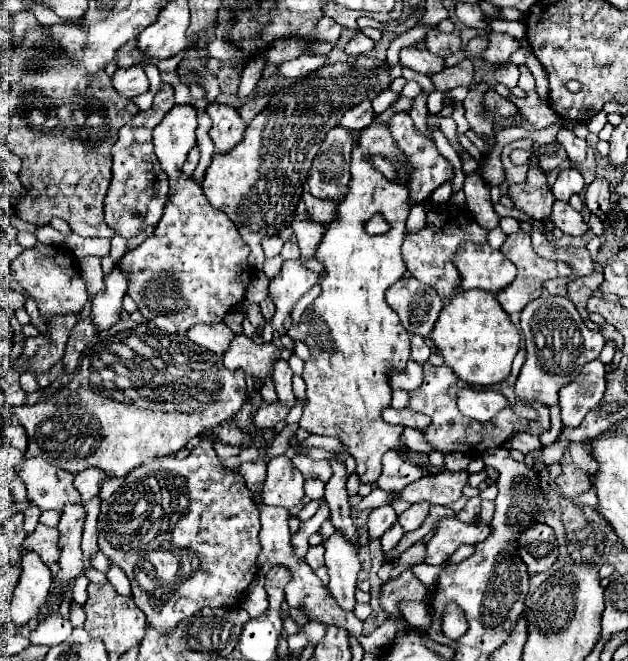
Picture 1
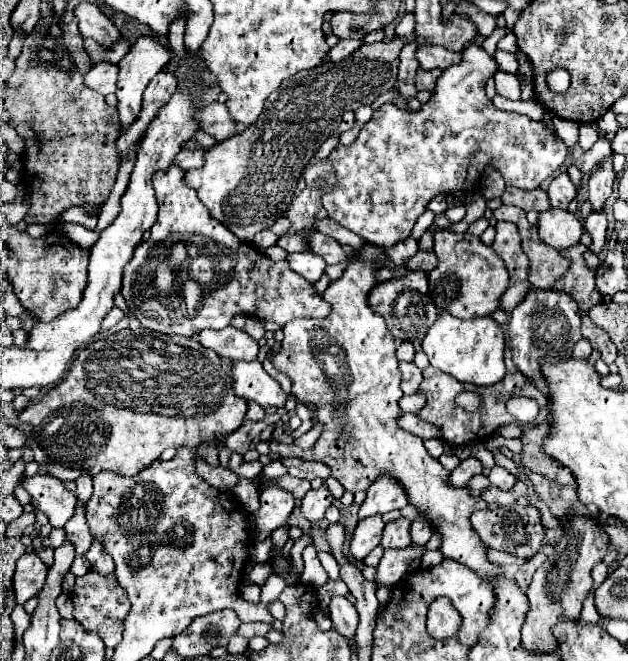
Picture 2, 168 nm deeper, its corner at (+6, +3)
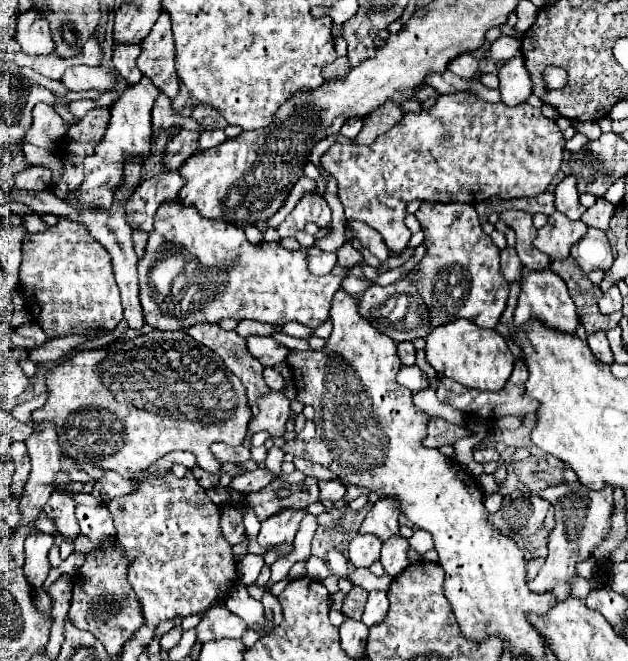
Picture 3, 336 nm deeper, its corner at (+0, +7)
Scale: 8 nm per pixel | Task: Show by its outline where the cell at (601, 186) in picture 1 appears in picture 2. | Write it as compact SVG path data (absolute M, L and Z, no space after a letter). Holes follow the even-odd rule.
M591 213L587 219L585 219L585 225L583 225L585 233L591 235L591 245L587 245L587 249L595 255L601 253L603 245L605 245L605 231L607 231L607 219L605 219L605 213Z

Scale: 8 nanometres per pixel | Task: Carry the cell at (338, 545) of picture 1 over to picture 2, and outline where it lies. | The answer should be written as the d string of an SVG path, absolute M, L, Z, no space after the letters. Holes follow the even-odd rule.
M333 597L329 603L329 617L333 621L333 629L343 635L345 639L351 639L357 629L357 613L355 605L349 603L345 597Z

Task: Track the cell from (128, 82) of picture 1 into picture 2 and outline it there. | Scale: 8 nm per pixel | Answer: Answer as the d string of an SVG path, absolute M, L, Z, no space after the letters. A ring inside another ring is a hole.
M97 63L93 65L85 77L83 77L85 87L101 93L101 95L109 95L115 93L115 85L117 85L117 65L113 63Z

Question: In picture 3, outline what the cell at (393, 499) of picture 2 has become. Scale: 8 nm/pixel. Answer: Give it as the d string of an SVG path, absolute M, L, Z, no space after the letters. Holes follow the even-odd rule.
M379 497L379 501L373 503L371 511L361 523L361 533L373 533L381 541L393 537L399 533L399 515L397 509L393 509L393 497Z

